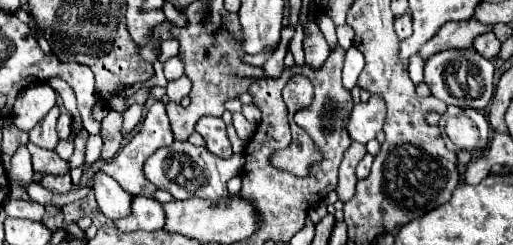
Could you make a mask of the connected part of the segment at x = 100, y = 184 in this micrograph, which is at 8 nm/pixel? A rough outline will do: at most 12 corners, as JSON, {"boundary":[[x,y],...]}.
{"boundary":[[102,171],[94,175],[94,193],[108,219],[130,213],[132,195]]}

